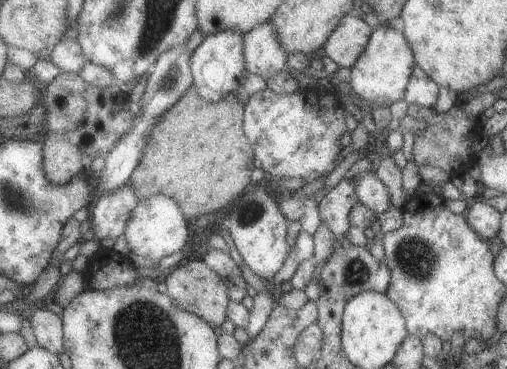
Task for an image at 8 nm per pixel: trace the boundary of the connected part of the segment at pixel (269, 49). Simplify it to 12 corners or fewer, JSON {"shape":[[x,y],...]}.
{"shape":[[270,20],[245,34],[246,66],[267,81],[286,70],[287,49]]}

